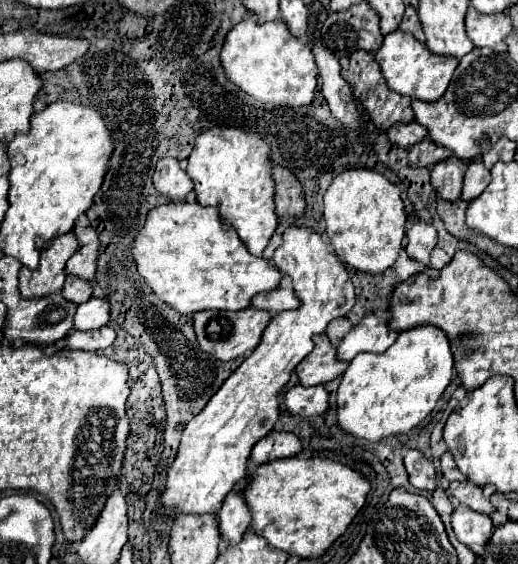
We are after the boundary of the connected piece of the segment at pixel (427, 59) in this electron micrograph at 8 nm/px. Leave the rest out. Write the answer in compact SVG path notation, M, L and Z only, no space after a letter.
M395 31L395 33L387 35L383 45L375 53L375 57L377 57L381 73L387 79L387 85L391 91L409 95L409 97L421 99L421 101L435 101L435 99L443 97L445 89L449 87L451 75L453 75L455 67L459 65L459 59L435 55L427 49L427 45L419 43L411 33L403 33L403 31Z

